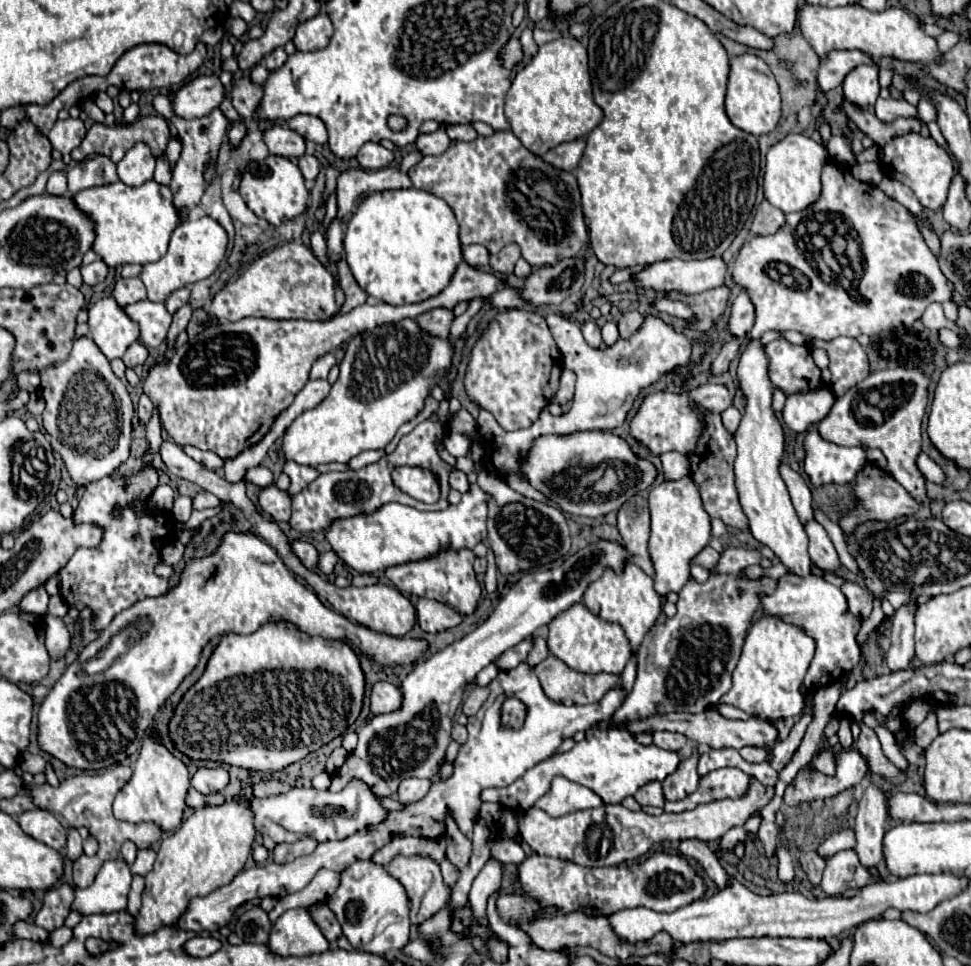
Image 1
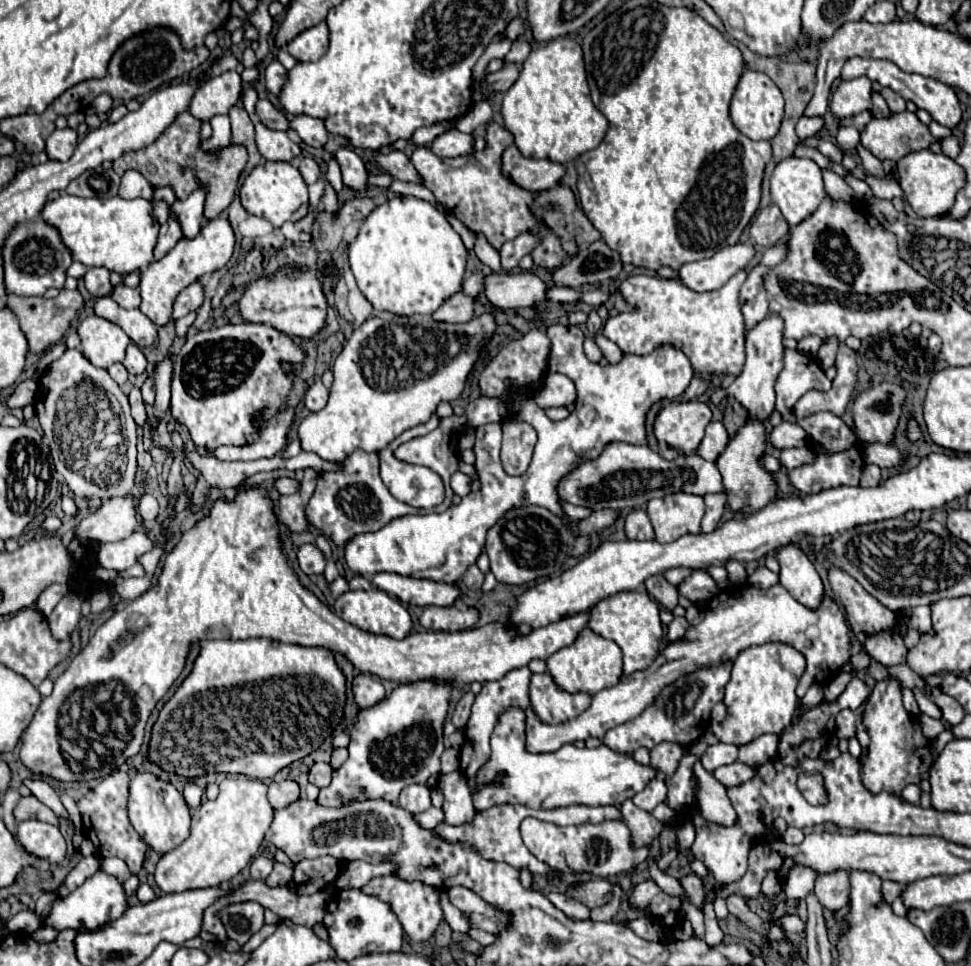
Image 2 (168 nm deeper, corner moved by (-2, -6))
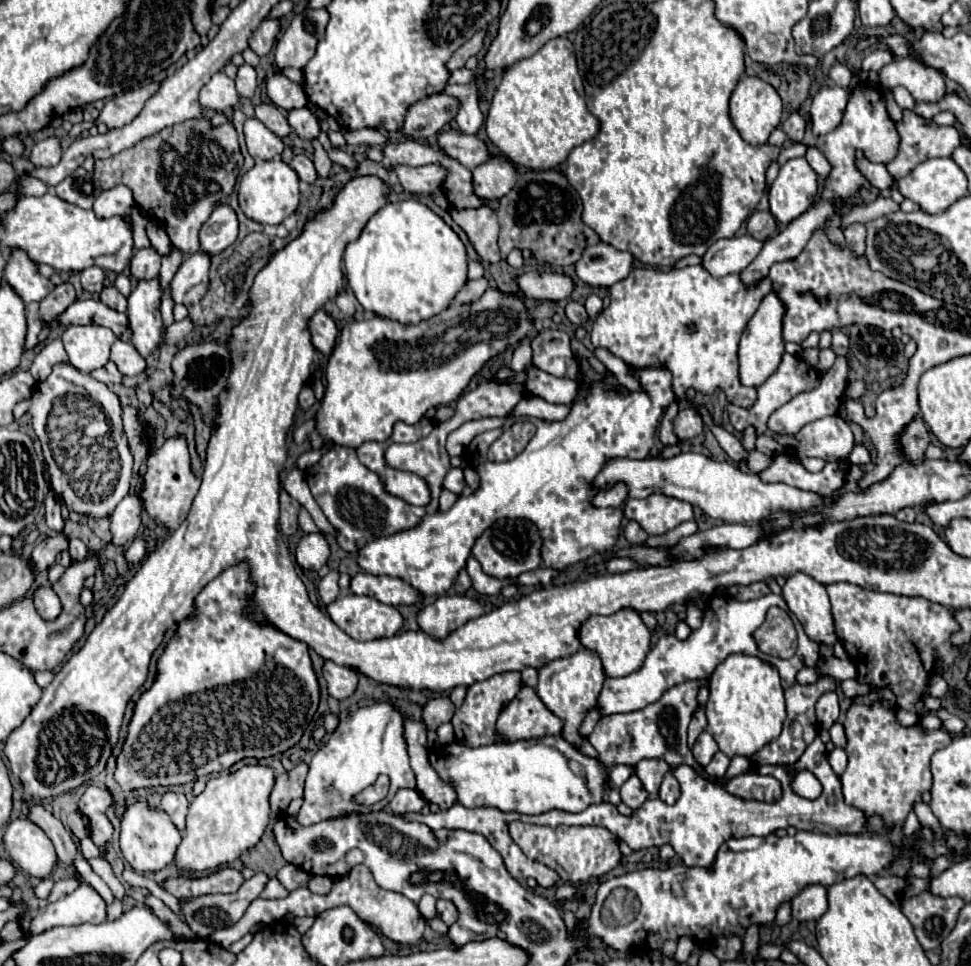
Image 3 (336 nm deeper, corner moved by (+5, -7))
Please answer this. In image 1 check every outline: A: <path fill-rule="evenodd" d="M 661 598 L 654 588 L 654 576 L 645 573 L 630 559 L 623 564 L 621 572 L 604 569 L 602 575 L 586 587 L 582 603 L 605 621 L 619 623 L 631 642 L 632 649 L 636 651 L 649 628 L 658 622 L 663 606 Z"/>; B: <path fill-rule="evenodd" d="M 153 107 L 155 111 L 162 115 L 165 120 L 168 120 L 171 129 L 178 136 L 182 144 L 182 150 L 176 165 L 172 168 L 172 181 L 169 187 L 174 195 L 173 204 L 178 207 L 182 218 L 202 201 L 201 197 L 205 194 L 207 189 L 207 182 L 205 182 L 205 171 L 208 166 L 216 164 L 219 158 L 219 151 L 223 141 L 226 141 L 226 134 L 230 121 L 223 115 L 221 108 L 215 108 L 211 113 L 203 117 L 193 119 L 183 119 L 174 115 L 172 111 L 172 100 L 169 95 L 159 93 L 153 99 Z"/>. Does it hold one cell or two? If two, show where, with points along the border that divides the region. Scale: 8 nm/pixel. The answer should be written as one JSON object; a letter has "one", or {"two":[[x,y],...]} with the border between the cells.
{"A":"one","B":"one"}

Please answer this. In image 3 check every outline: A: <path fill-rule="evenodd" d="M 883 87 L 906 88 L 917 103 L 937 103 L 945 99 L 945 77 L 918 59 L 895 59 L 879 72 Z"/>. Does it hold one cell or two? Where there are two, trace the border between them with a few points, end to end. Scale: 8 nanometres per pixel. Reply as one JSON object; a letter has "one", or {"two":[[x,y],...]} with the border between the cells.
{"A":"one"}

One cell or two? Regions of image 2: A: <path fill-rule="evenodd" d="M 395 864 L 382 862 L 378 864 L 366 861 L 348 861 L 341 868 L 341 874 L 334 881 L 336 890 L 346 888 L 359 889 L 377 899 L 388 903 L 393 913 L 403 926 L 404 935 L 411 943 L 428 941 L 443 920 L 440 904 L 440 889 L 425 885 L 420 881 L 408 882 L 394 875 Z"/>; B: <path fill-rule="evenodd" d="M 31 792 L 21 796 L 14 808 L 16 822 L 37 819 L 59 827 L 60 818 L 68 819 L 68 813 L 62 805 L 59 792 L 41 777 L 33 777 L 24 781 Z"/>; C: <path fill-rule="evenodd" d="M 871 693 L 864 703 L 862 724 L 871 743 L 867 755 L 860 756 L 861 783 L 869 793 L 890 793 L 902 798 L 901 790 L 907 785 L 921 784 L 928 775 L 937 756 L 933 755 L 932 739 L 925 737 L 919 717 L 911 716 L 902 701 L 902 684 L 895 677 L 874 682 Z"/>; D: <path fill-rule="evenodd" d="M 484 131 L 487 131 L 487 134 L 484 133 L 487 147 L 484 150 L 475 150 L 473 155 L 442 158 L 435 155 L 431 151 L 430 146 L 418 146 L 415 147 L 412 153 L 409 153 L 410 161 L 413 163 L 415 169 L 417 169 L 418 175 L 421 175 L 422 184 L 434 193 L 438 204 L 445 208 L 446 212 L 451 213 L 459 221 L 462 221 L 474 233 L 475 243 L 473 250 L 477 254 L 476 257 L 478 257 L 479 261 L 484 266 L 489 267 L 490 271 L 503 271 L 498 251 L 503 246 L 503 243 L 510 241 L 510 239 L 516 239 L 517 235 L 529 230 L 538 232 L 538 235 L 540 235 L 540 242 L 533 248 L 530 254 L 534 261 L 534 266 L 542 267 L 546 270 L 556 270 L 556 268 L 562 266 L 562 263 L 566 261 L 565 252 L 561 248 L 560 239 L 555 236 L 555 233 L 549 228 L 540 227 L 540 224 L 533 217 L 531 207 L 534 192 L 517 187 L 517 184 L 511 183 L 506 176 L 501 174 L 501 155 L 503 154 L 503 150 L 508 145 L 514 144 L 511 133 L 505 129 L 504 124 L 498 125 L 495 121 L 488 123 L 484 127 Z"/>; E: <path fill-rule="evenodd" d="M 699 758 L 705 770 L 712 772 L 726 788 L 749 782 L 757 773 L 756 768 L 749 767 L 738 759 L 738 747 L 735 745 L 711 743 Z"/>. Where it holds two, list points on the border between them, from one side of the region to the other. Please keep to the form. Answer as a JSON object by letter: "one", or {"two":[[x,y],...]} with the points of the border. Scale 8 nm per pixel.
{"A":{"two":[[393,874],[374,876],[359,889]]},"B":{"two":[[29,794],[31,793],[38,798],[59,818]]},"C":"one","D":{"two":[[474,233],[481,233],[498,249]]},"E":{"two":[[737,757],[733,762],[718,766],[711,771]]}}

